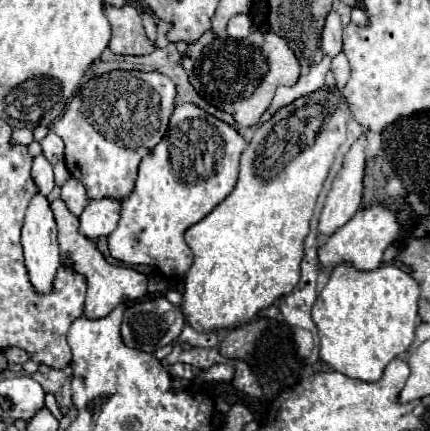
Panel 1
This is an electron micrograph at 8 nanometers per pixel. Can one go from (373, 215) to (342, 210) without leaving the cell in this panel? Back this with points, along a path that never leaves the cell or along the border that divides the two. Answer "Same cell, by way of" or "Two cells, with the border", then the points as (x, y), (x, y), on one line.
Two cells, with the border (330, 237), (338, 228), (347, 224), (362, 206)

